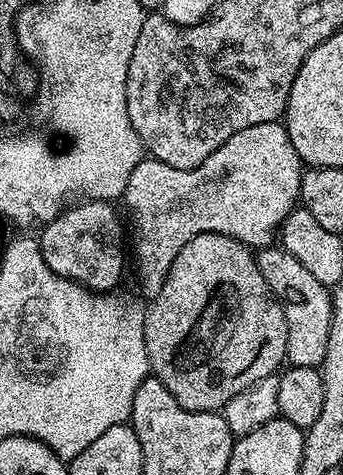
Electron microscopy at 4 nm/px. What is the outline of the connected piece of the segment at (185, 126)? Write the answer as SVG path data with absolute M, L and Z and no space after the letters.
M136 58L136 70L129 67L126 76L127 116L151 157L172 168L193 170L230 138L228 134L212 134L212 130L208 130L208 134L196 134L192 118L180 118L180 106L176 106L176 102L148 102L144 90L148 90L148 86L144 86L144 70L140 70L140 58Z

